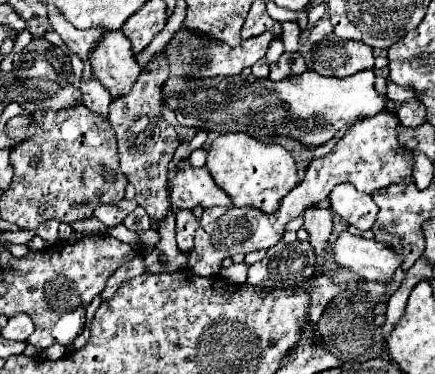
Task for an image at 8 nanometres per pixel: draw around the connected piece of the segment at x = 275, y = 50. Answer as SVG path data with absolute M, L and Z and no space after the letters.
M277 38L277 40L273 40L271 44L269 44L269 50L267 50L267 62L275 62L281 54L285 52L285 48L283 48L283 40L281 38Z

